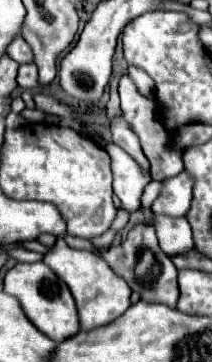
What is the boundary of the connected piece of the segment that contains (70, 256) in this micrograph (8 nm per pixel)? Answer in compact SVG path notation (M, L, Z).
M58 239L44 253L44 263L58 277L62 277L62 281L66 281L66 285L70 287L72 297L76 301L82 329L88 331L88 329L106 325L106 323L114 321L116 317L120 317L130 307L130 287L126 285L126 281L122 277L118 277L108 267L108 263L100 255L96 255L92 251L84 251L84 249L72 249L62 239Z

